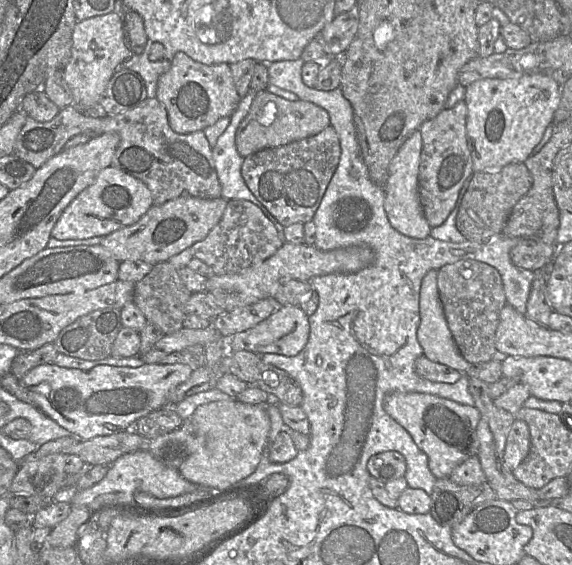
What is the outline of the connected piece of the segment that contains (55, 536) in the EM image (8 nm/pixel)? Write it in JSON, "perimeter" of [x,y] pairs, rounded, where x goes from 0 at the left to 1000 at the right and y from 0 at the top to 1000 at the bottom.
{"perimeter":[[[124,894],[119,915],[89,936],[75,970],[131,968],[138,945],[159,912],[161,906],[152,897]]]}

